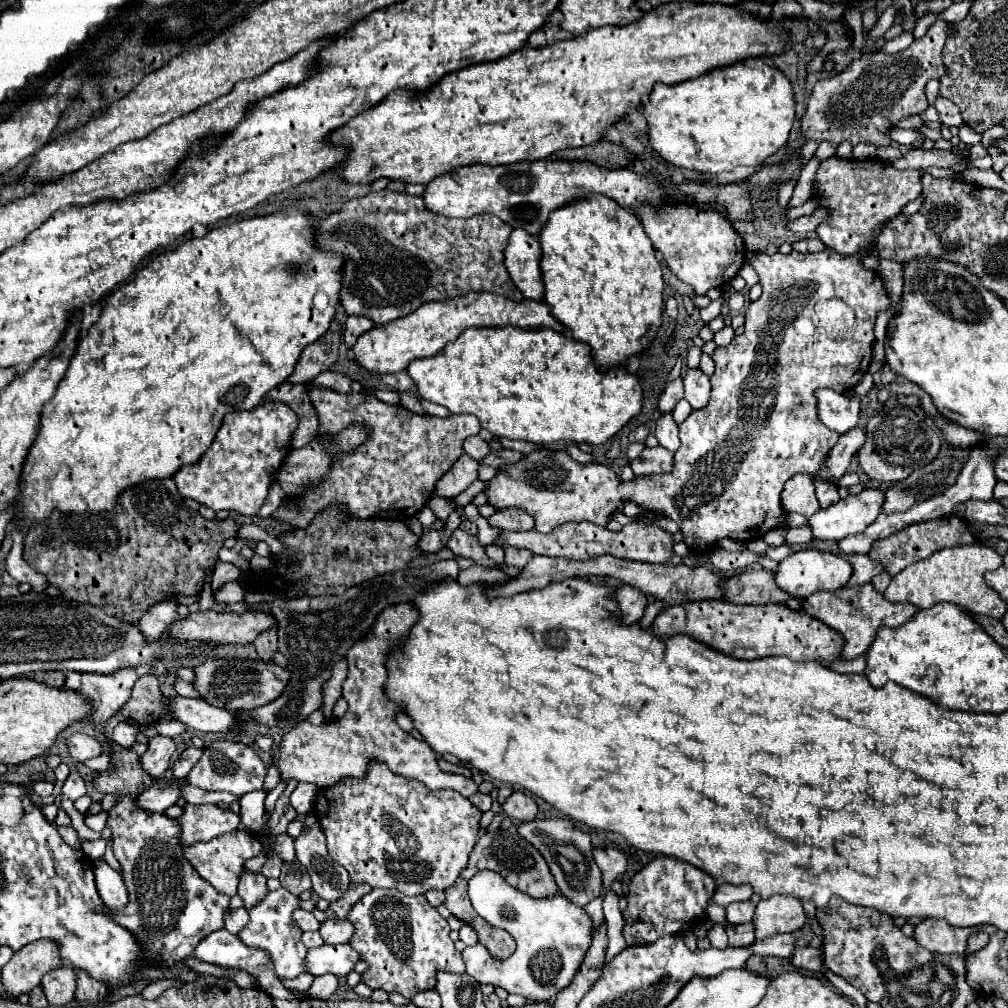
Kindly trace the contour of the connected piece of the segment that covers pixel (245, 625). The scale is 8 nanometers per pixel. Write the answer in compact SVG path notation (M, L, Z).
M198 611L190 613L186 619L180 619L168 627L168 635L180 641L204 641L204 643L252 643L256 635L276 625L276 617L264 611L246 611L246 613L214 613Z

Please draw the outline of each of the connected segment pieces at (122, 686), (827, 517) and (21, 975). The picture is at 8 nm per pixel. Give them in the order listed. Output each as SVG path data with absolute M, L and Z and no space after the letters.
M120 669L110 674L66 671L64 687L78 691L92 701L94 715L90 723L102 731L116 711L130 699L136 679L138 675L134 669Z
M864 489L860 495L848 495L828 509L816 511L808 525L818 541L840 541L848 535L864 531L878 515L884 493L880 489Z
M40 939L36 943L24 945L2 969L2 983L10 995L28 993L40 979L62 965L58 943L50 939Z

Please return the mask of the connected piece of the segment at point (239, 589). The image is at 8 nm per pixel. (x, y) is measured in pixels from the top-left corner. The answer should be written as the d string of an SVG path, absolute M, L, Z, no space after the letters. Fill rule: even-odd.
M240 581L224 583L218 591L212 591L212 599L216 603L240 603L244 601L244 587L240 585Z

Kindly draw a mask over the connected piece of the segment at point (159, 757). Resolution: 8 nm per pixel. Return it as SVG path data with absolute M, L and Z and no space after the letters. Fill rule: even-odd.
M162 735L150 737L148 749L140 757L140 765L150 777L160 779L166 773L166 769L170 767L170 759L172 759L174 751L176 751L176 747L170 737L162 737Z

